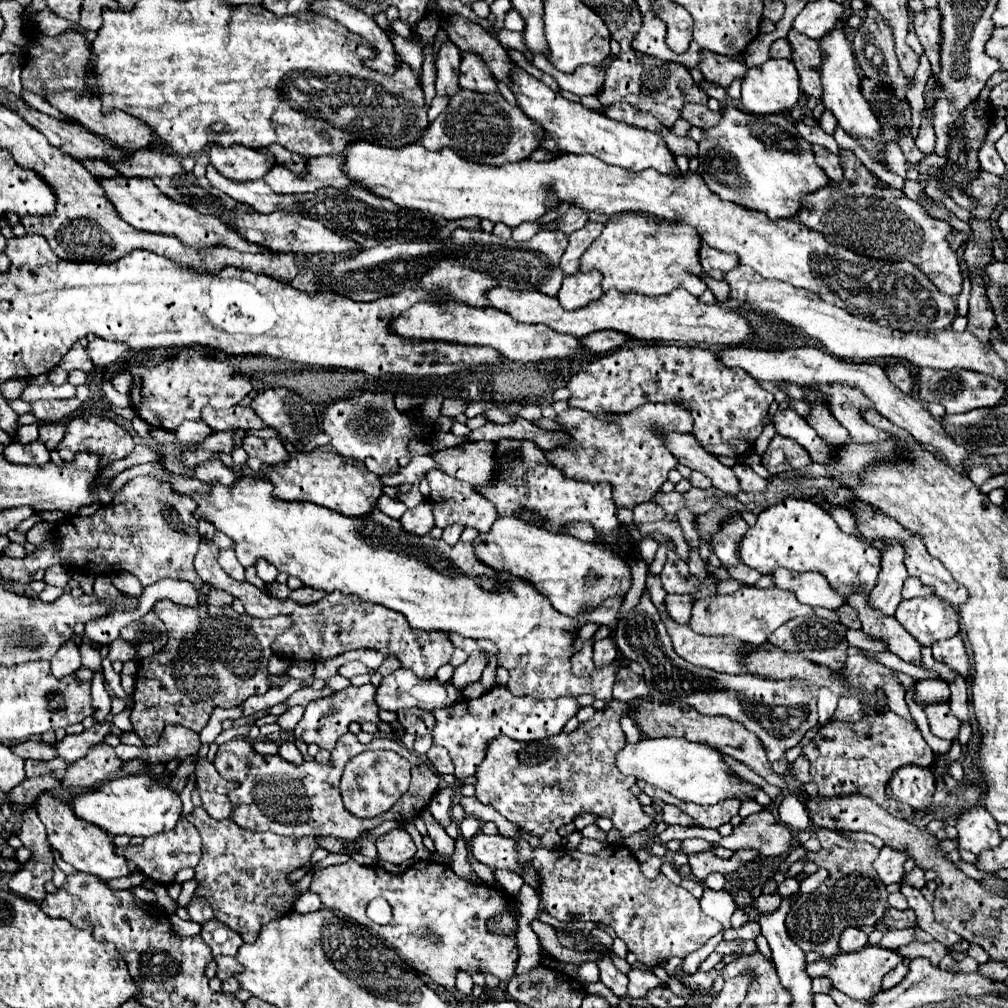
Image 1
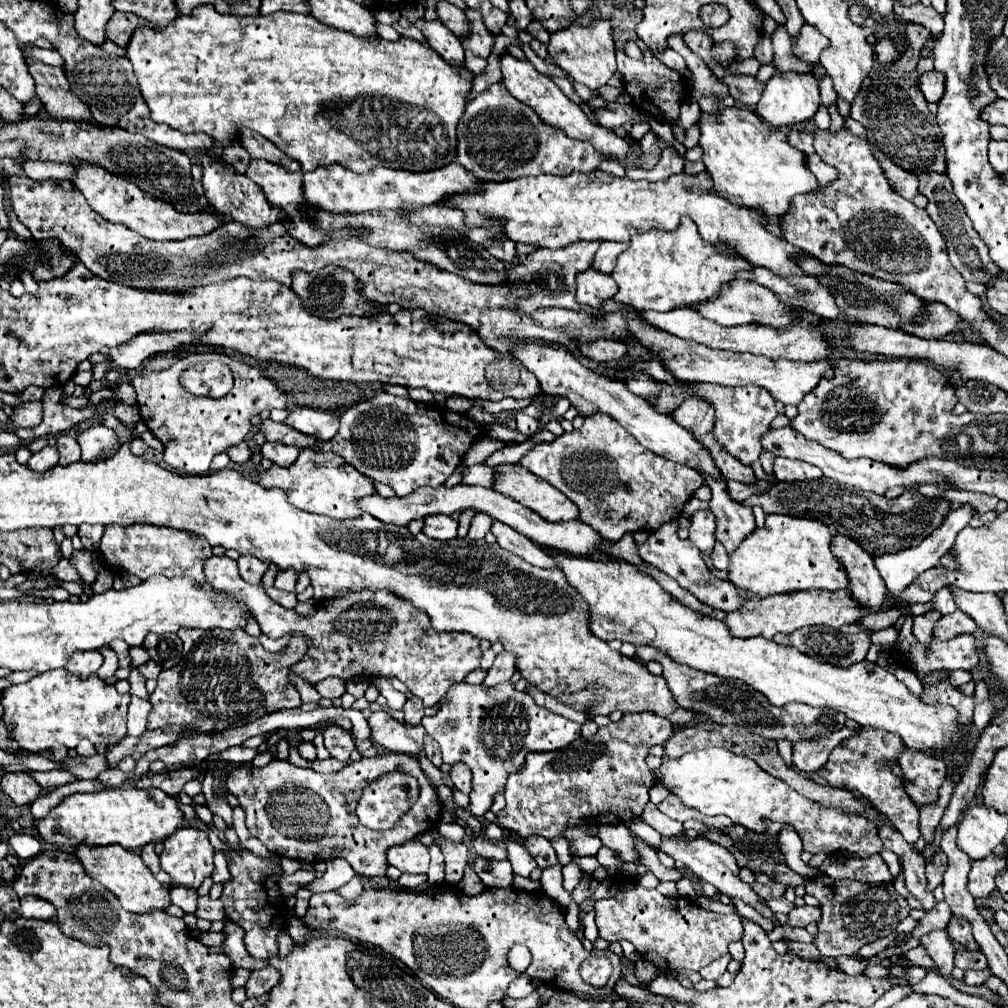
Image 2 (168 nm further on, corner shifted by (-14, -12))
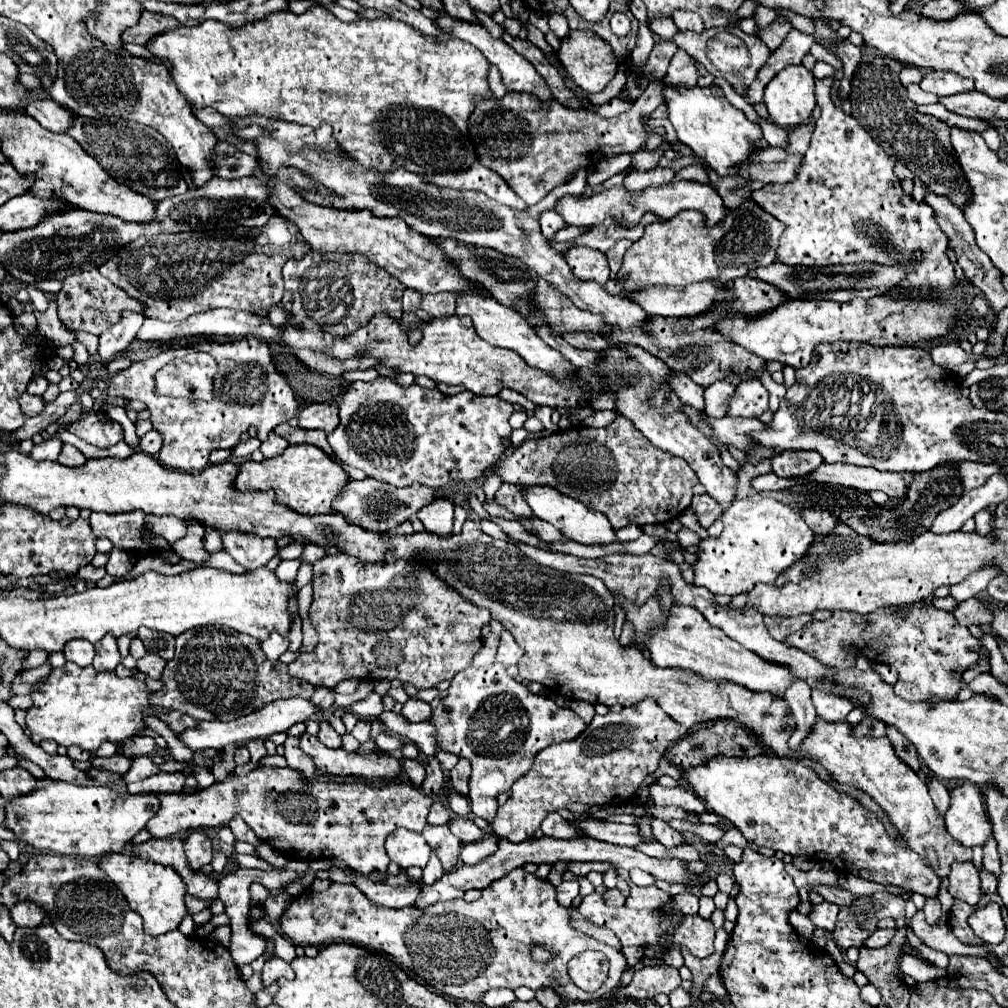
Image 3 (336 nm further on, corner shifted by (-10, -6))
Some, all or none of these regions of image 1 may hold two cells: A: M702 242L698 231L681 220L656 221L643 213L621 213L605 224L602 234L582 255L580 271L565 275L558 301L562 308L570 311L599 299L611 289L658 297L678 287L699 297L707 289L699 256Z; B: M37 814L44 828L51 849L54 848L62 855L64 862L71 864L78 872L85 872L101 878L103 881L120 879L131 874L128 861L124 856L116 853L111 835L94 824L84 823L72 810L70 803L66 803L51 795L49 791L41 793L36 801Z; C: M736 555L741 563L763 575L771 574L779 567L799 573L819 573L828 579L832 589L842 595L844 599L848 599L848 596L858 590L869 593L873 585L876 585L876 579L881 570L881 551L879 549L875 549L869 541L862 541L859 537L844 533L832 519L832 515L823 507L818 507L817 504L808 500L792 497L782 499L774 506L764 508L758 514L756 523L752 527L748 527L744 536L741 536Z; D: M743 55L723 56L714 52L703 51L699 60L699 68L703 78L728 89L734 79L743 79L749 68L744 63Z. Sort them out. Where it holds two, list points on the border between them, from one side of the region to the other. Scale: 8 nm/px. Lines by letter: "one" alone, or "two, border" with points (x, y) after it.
A: two, border (580, 271), (597, 270), (602, 275), (600, 286), (603, 292)
B: one
C: one
D: one

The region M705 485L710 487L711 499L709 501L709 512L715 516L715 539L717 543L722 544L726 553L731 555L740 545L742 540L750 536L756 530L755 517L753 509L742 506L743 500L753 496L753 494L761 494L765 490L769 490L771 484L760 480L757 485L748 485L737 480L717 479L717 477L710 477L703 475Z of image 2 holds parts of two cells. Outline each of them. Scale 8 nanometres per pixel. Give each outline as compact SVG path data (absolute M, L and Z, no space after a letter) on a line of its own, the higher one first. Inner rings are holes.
M703 475L710 487L709 512L715 516L715 539L731 555L742 540L756 530L753 509L731 500L726 492L727 479Z
M727 479L726 481L726 492L728 493L728 497L731 500L735 500L738 503L743 502L748 497L753 496L753 494L761 494L765 492L765 490L769 490L771 484L760 480L757 485L748 485L743 482L738 482L737 480Z

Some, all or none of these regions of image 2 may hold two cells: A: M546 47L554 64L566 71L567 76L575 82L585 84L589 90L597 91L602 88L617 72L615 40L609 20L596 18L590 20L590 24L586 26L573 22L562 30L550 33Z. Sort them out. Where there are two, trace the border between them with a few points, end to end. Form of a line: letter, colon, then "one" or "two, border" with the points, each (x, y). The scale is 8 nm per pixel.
A: one

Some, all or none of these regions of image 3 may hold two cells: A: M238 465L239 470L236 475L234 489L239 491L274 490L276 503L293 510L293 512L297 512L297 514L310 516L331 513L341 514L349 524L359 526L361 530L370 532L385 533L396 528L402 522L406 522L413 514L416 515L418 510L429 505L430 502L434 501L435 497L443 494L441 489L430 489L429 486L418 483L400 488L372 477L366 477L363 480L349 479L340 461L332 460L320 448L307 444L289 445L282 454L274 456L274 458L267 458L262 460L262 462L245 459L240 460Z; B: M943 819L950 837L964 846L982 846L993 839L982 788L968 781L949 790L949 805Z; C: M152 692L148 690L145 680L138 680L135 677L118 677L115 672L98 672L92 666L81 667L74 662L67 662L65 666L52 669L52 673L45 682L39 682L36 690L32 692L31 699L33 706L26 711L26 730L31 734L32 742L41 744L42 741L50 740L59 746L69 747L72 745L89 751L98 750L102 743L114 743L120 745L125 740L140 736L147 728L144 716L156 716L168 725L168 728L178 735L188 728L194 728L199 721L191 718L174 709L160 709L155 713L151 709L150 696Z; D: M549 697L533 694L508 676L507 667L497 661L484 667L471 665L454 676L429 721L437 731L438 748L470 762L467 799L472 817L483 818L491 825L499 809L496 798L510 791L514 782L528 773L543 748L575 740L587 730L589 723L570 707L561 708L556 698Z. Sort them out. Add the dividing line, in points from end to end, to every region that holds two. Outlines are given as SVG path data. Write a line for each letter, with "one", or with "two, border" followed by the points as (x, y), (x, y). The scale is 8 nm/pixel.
A: two, border (348, 478), (341, 490), (333, 498), (332, 512)
B: one
C: one
D: one

